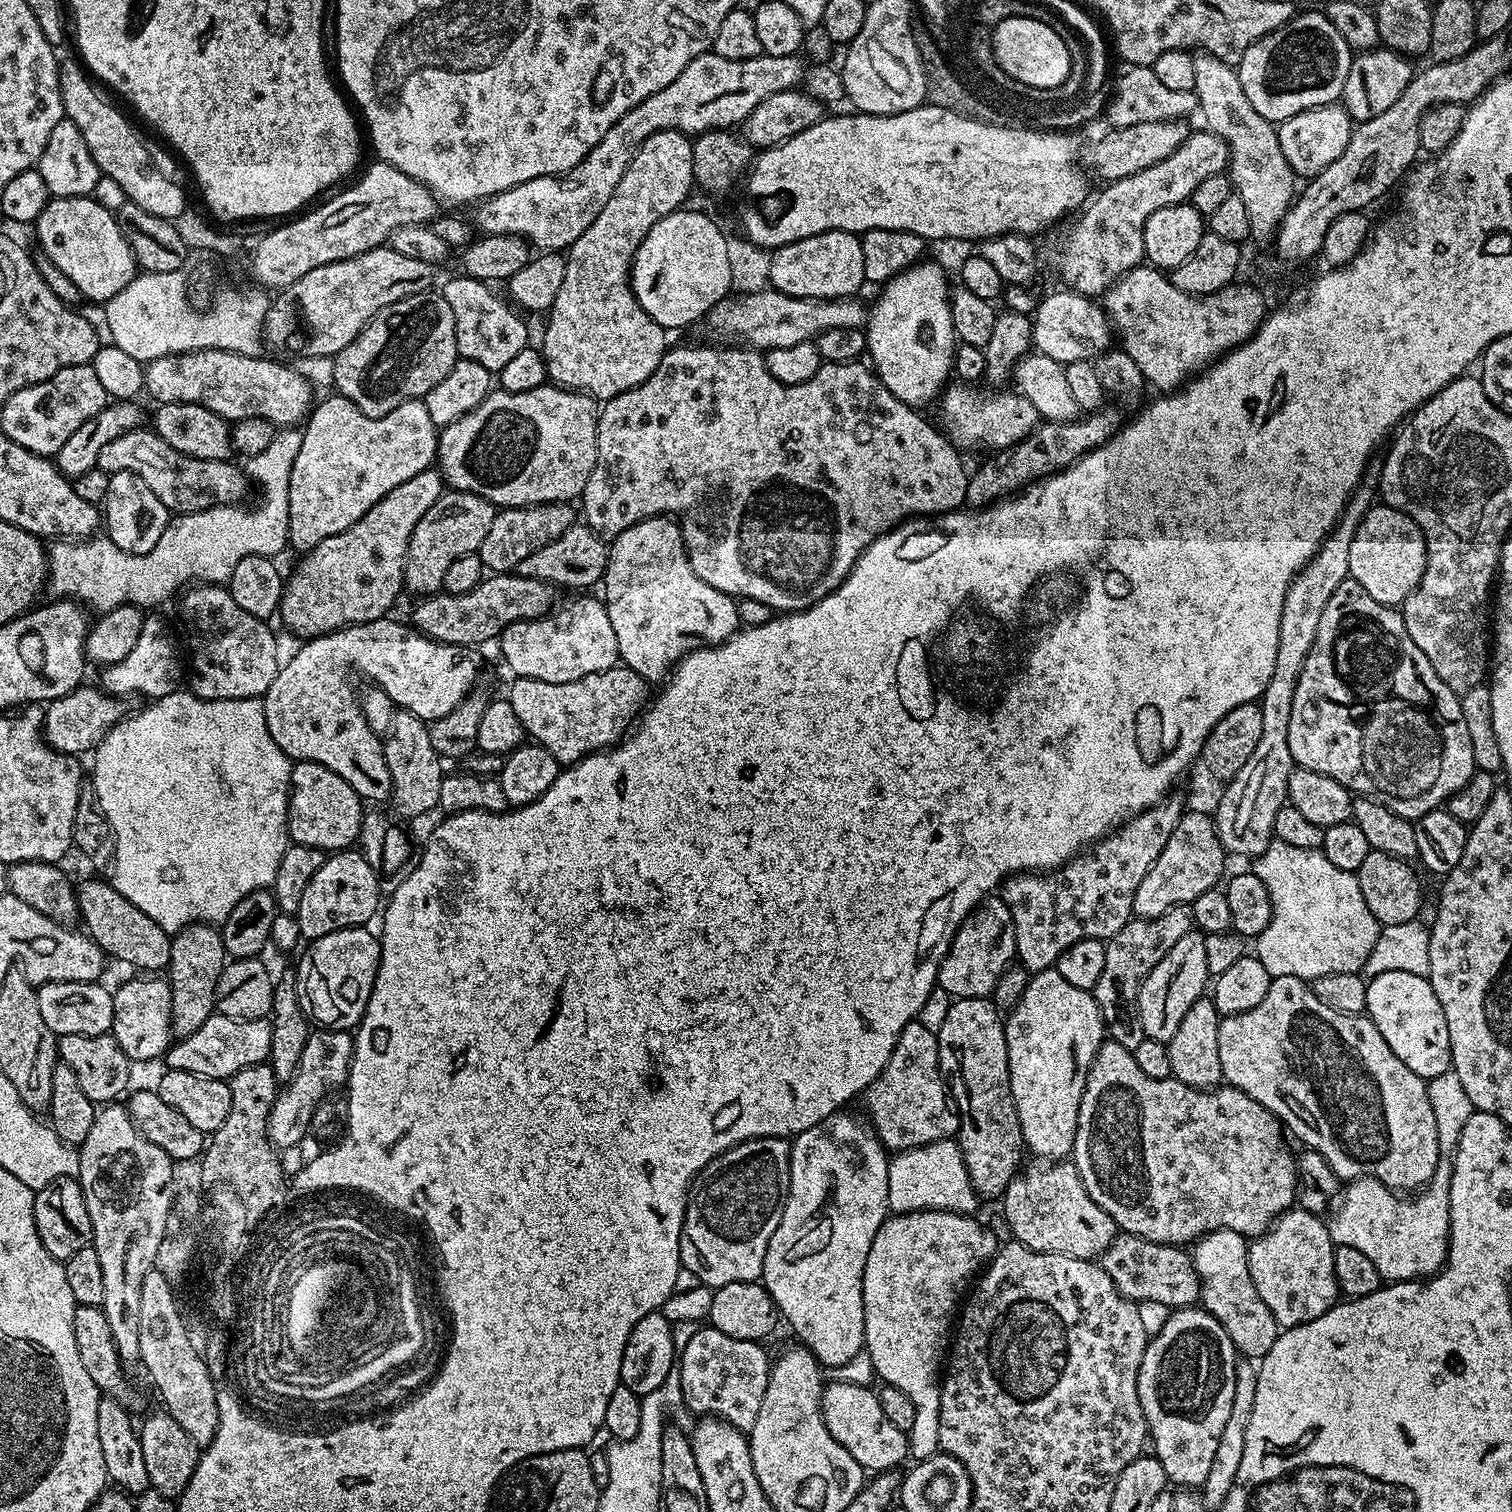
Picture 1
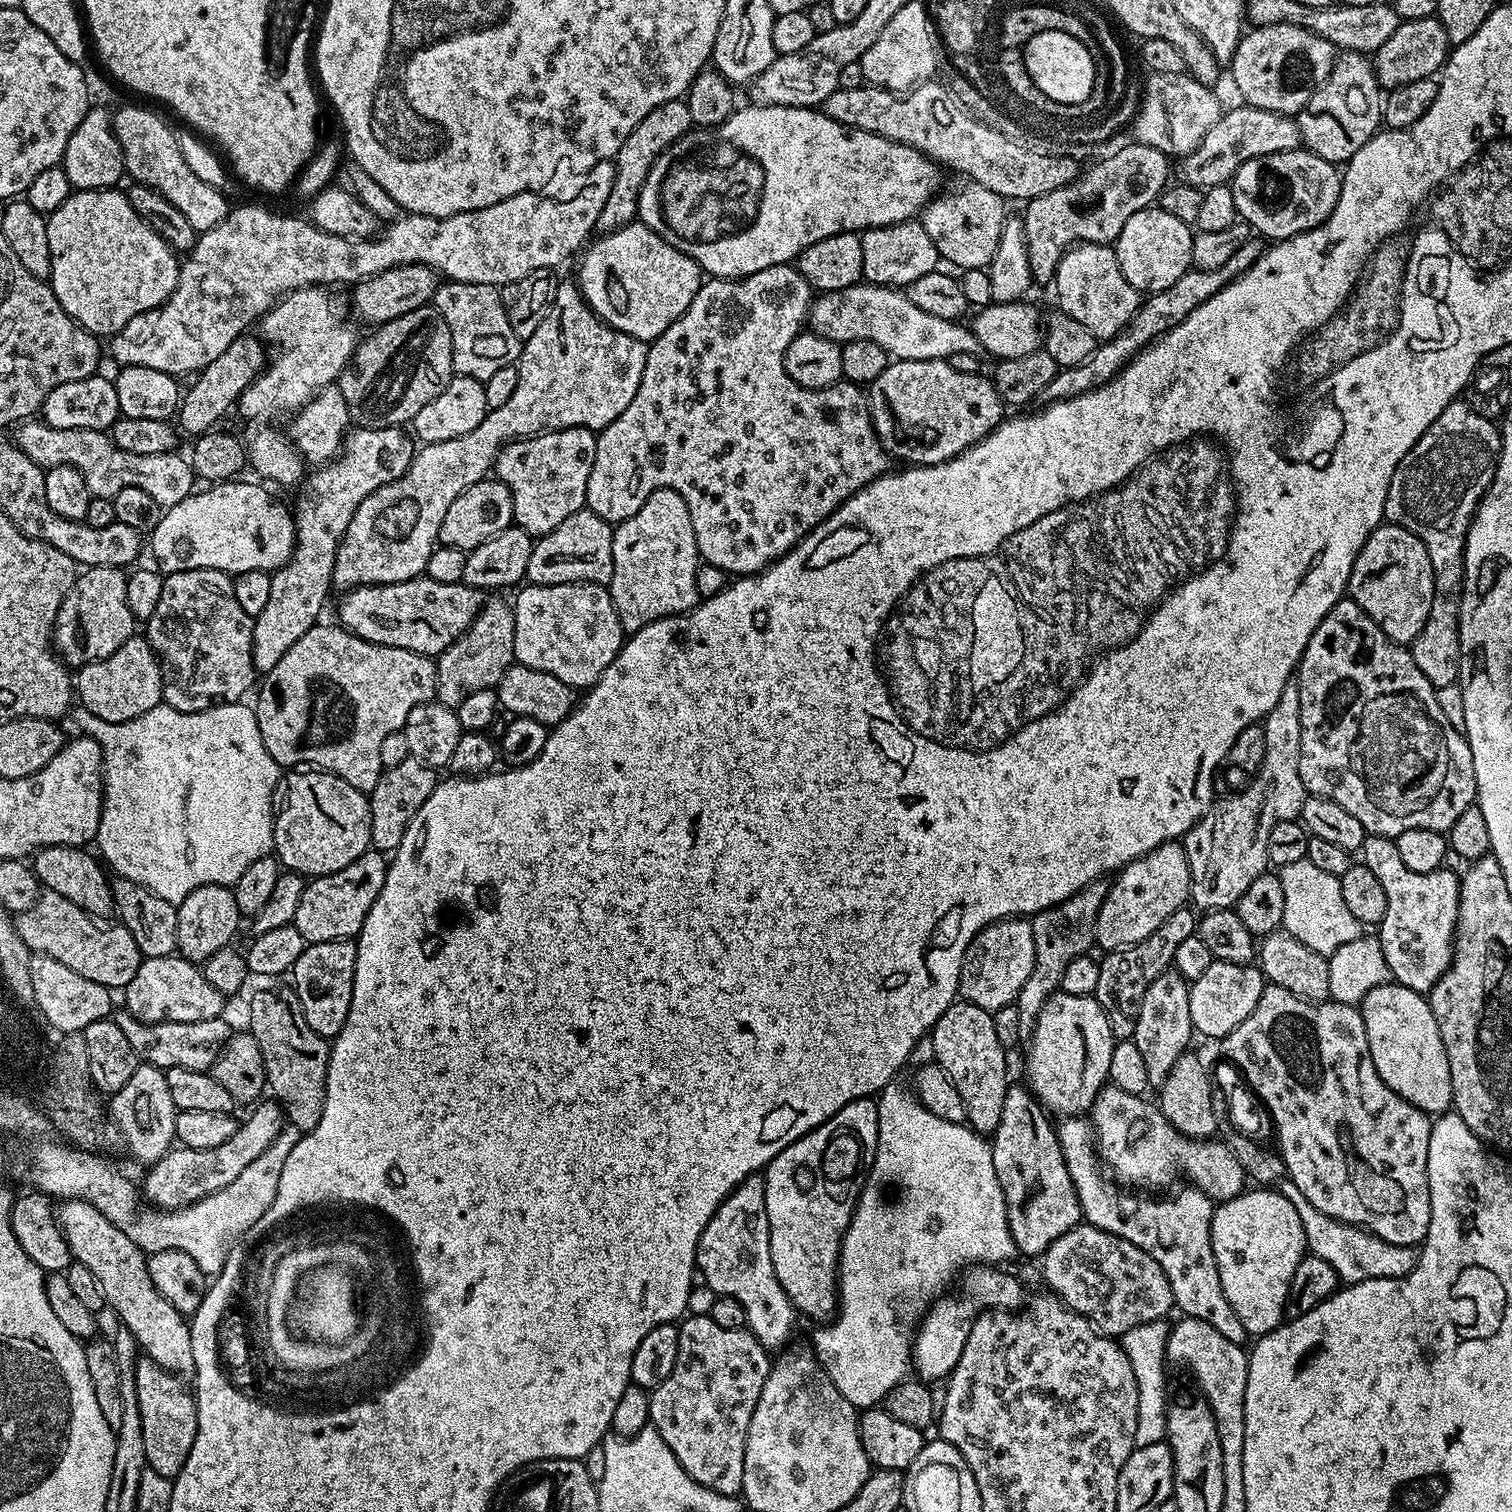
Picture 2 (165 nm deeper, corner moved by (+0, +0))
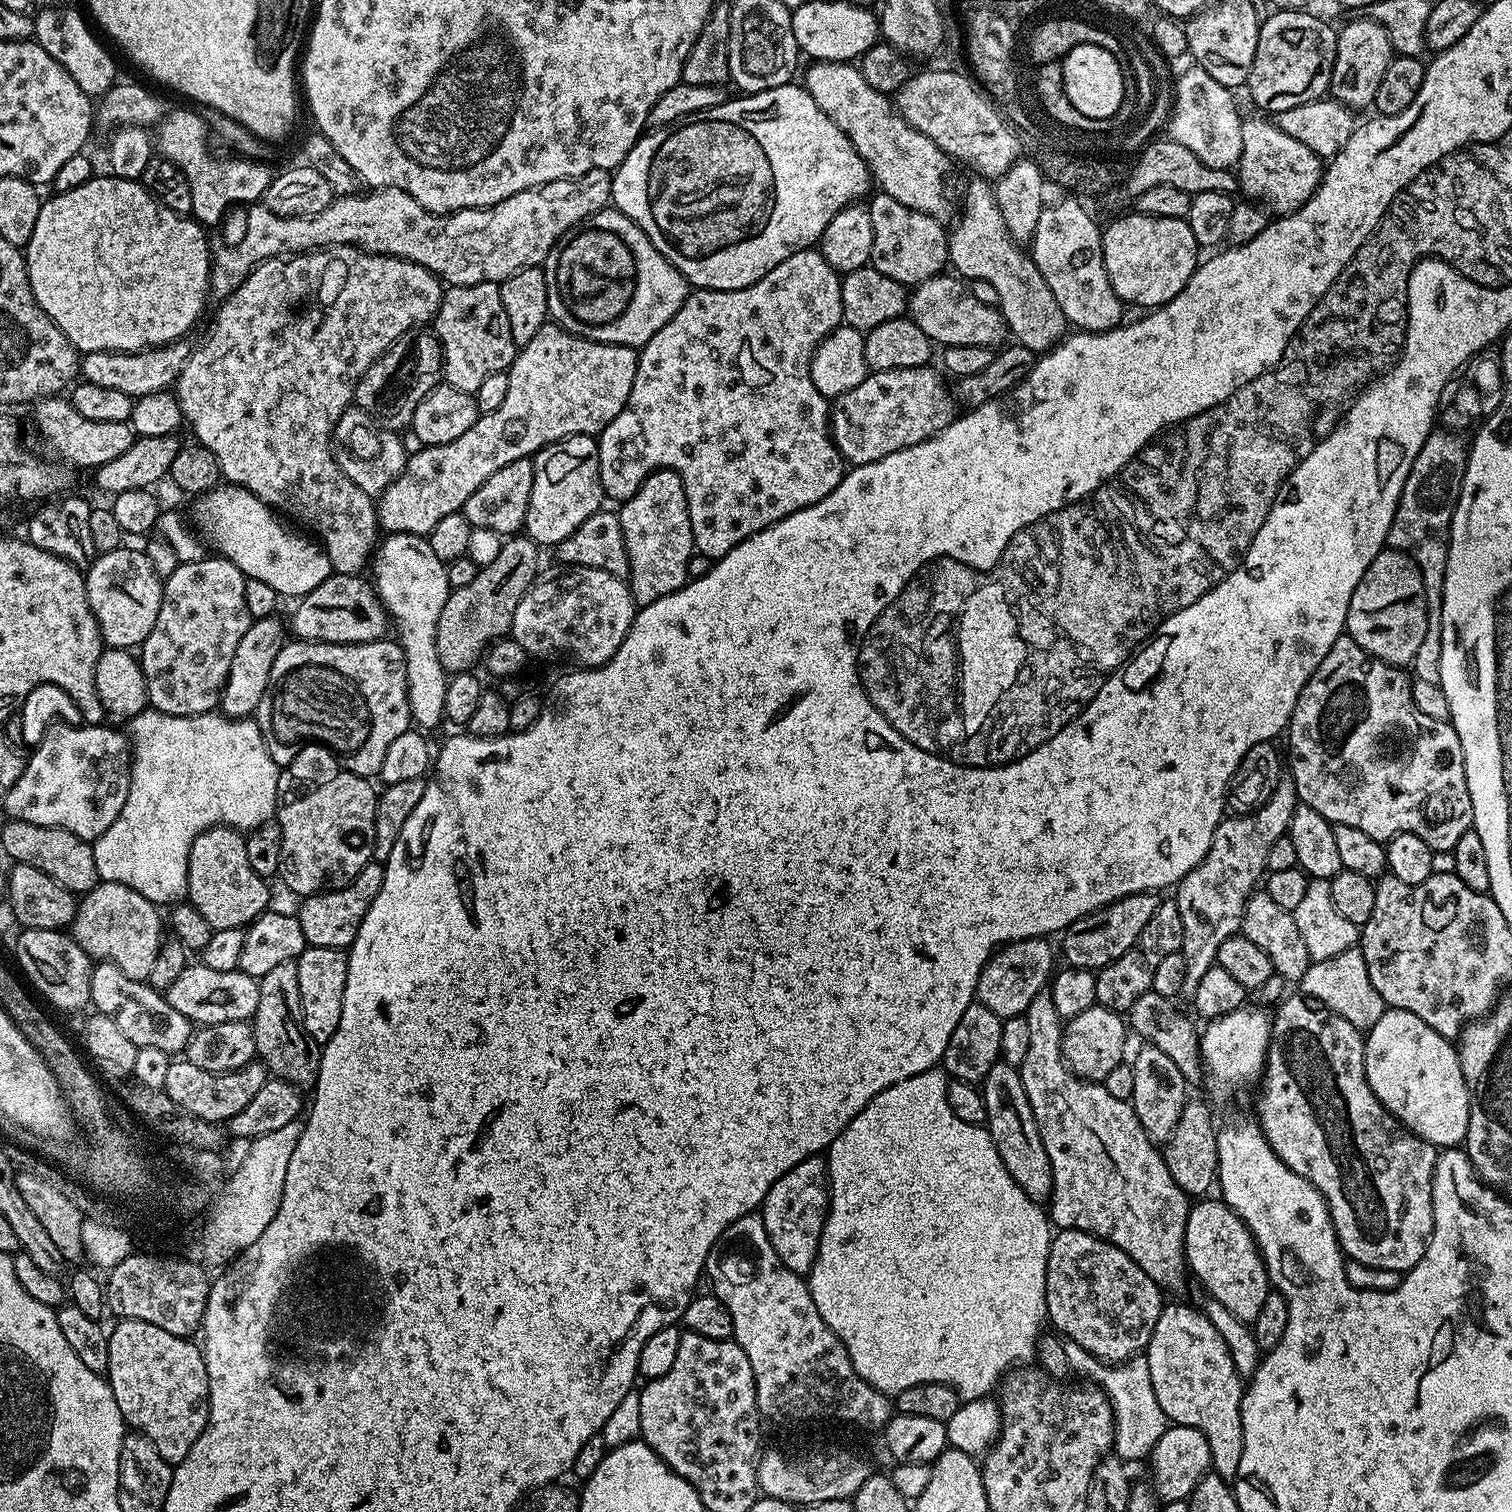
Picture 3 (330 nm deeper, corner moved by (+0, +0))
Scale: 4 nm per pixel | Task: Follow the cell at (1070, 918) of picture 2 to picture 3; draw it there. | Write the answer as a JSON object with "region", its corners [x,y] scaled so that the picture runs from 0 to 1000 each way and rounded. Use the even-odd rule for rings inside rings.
{"region":[[[695,655],[687,656],[677,673],[681,676],[681,692],[679,702],[674,705],[675,712],[696,772],[695,809],[701,813],[712,813],[733,820],[746,829],[770,853],[782,851],[784,845],[783,817],[787,792],[774,779],[769,761],[759,752],[758,747],[755,747],[755,742],[753,742],[748,729],[737,726],[729,716],[716,714],[709,710],[701,691],[704,681],[702,673],[697,668]]]}

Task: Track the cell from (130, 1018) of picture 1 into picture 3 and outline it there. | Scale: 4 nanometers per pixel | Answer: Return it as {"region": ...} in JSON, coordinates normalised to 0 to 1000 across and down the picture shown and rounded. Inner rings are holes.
{"region":[[[134,636],[125,637],[124,640],[115,647],[115,649],[110,654],[111,664],[118,668],[118,671],[123,671],[128,678],[146,677],[155,675],[166,675],[171,668],[171,657],[172,649],[169,646],[158,642],[147,643],[139,642]]]}

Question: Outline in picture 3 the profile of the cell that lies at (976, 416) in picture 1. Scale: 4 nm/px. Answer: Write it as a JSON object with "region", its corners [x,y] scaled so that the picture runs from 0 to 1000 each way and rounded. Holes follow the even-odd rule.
{"region":[[[616,242],[577,246],[565,258],[550,265],[549,288],[562,308],[575,307],[614,291],[632,277],[633,265],[620,246]]]}

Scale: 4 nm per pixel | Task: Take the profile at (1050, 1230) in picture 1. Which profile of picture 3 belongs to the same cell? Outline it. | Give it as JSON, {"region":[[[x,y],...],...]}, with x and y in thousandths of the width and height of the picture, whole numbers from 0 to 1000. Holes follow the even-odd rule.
{"region":[[[663,700],[659,701],[649,716],[649,722],[653,737],[652,745],[665,774],[668,774],[668,779],[671,779],[671,782],[673,782],[683,794],[692,794],[696,790],[696,772],[692,758],[689,758],[689,753],[687,750],[684,734],[681,734],[681,726],[679,726],[679,718],[676,718],[675,707]]]}

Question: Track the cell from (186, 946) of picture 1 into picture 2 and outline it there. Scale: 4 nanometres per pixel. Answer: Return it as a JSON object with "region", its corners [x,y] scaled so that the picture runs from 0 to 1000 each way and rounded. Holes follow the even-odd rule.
{"region":[[[147,585],[131,586],[131,589],[123,591],[120,597],[116,599],[116,604],[118,604],[116,626],[118,632],[130,639],[134,639],[144,628],[151,626],[155,622],[153,621],[159,614],[159,608],[160,609],[155,589]]]}

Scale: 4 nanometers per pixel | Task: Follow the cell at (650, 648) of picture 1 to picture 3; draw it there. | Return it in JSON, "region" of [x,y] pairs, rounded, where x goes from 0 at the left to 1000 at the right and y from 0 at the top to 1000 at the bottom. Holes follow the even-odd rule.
{"region":[[[438,310],[436,312],[431,312],[419,327],[409,334],[409,341],[415,367],[414,386],[418,390],[418,396],[421,397],[421,400],[431,399],[435,396],[444,392],[448,392],[449,389],[452,388],[456,383],[455,372],[458,368],[459,360],[451,316],[447,312],[443,312],[442,310]]]}

